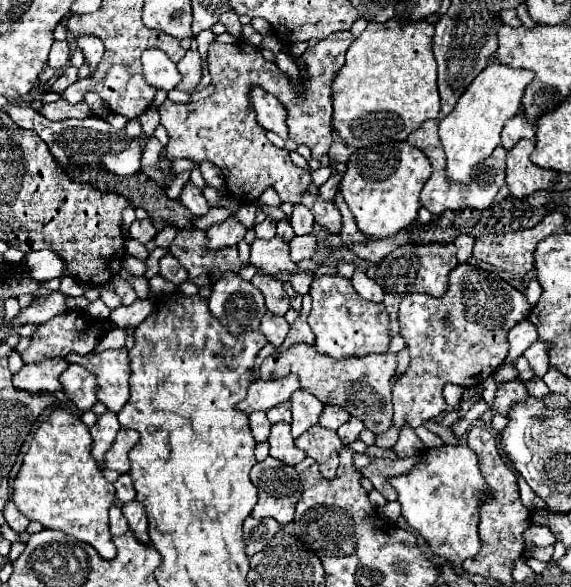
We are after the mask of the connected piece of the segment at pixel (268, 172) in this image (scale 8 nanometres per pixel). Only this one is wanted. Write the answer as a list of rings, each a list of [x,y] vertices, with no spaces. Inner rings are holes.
[[[245,40],[235,44],[211,44],[207,62],[211,82],[215,86],[215,92],[209,98],[187,104],[177,104],[167,98],[159,107],[160,124],[171,134],[167,158],[213,162],[223,170],[227,190],[243,204],[257,200],[269,186],[275,186],[283,202],[299,204],[301,192],[305,192],[311,184],[311,174],[309,170],[297,168],[289,160],[287,150],[279,150],[267,140],[265,130],[255,122],[255,112],[249,102],[249,88],[257,84],[265,92],[275,92],[277,98],[289,98],[289,104],[297,104],[289,74],[279,70],[275,62],[265,60],[259,48],[247,44]]]

